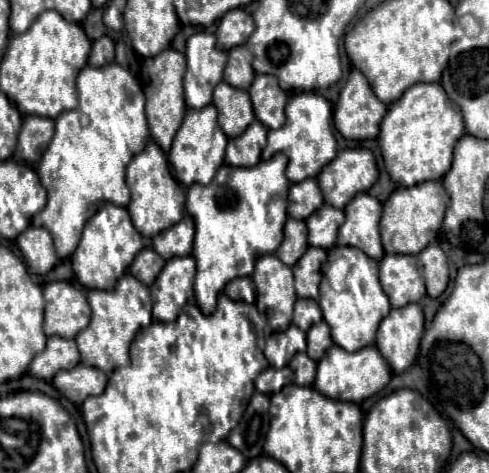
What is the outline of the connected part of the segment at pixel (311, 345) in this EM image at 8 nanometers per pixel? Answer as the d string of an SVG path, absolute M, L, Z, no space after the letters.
M325 321L315 323L309 331L307 331L307 355L315 361L323 359L323 355L327 353L327 349L333 345L331 339L331 329Z

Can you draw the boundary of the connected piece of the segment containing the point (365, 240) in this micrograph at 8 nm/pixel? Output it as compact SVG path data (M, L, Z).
M359 193L345 209L345 223L339 227L341 247L357 247L367 257L379 261L383 257L381 235L379 235L381 203L369 193Z

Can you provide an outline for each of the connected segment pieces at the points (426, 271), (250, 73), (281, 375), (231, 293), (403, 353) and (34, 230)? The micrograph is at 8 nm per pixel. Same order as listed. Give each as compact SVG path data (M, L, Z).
M429 245L417 257L419 257L419 269L427 285L427 295L439 297L447 289L447 283L449 283L447 255L441 251L441 247Z
M245 45L231 49L229 61L227 61L227 67L223 73L223 81L237 89L249 89L251 81L255 77L251 61L253 61L253 53Z
M287 366L281 369L269 367L269 369L265 369L265 371L257 377L255 387L257 387L257 391L263 393L263 395L272 395L280 392L292 378L293 372Z
M241 277L241 279L235 279L231 281L227 287L225 287L225 295L235 299L235 301L245 301L245 303L253 303L255 301L255 287L253 287L253 281L249 277Z
M411 303L403 309L391 309L377 329L377 349L391 365L393 373L403 373L417 357L419 341L423 337L423 309L419 303Z
M29 227L17 237L17 245L29 265L29 269L37 275L45 275L57 263L57 253L53 245L53 237L43 227Z

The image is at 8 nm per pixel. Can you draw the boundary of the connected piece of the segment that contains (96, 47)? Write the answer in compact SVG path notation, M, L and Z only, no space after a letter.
M101 37L101 39L93 41L93 49L89 53L89 65L101 67L111 61L115 61L115 45L113 45L111 37Z

